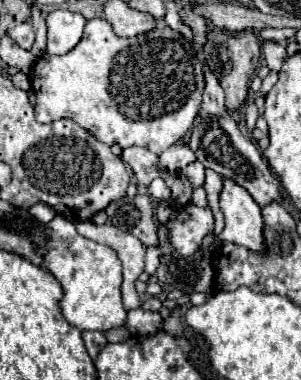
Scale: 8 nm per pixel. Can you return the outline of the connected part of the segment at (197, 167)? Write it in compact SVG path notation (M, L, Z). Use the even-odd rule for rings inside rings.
M198 160L192 162L192 164L188 164L188 166L184 168L184 174L190 178L190 182L192 182L194 188L198 188L198 186L204 184L204 166L202 166Z

